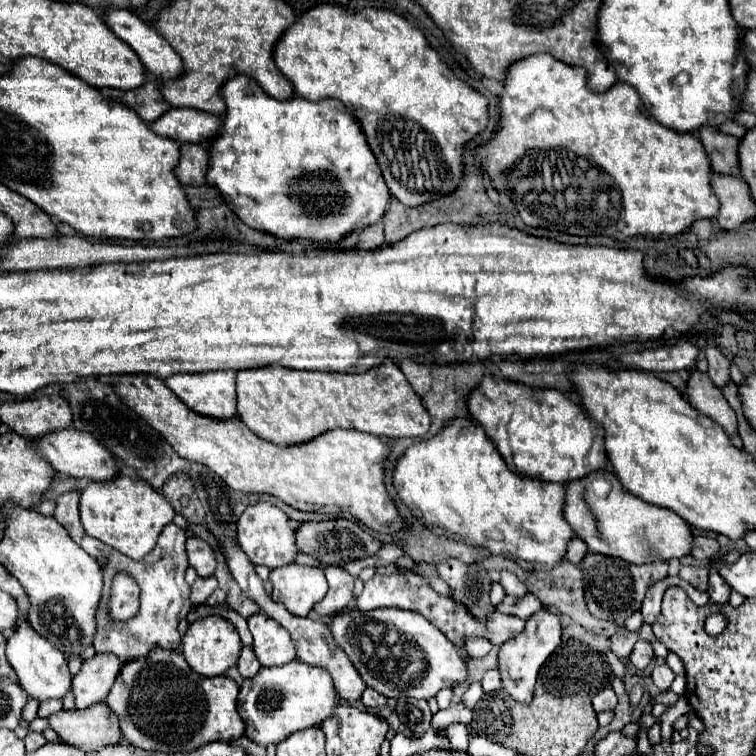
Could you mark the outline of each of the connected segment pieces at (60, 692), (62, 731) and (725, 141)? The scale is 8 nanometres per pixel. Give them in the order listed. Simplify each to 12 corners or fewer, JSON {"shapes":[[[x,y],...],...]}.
{"shapes":[[[29,622],[7,640],[19,686],[39,702],[71,688],[67,658]],[[103,702],[61,710],[49,726],[87,754],[123,740]],[[701,128],[713,172],[739,176],[739,138]]]}

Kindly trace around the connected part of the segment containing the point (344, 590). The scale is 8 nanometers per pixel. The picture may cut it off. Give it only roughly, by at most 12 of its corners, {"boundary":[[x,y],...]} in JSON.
{"boundary":[[325,566],[325,598],[313,606],[321,616],[345,610],[353,600],[353,576]]}

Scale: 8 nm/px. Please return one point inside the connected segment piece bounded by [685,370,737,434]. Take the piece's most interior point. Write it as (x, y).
(701, 393)

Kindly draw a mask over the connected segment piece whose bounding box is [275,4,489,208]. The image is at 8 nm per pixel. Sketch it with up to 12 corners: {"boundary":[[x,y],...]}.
{"boundary":[[317,6],[275,64],[361,122],[391,194],[463,180],[489,100],[393,10]]}

